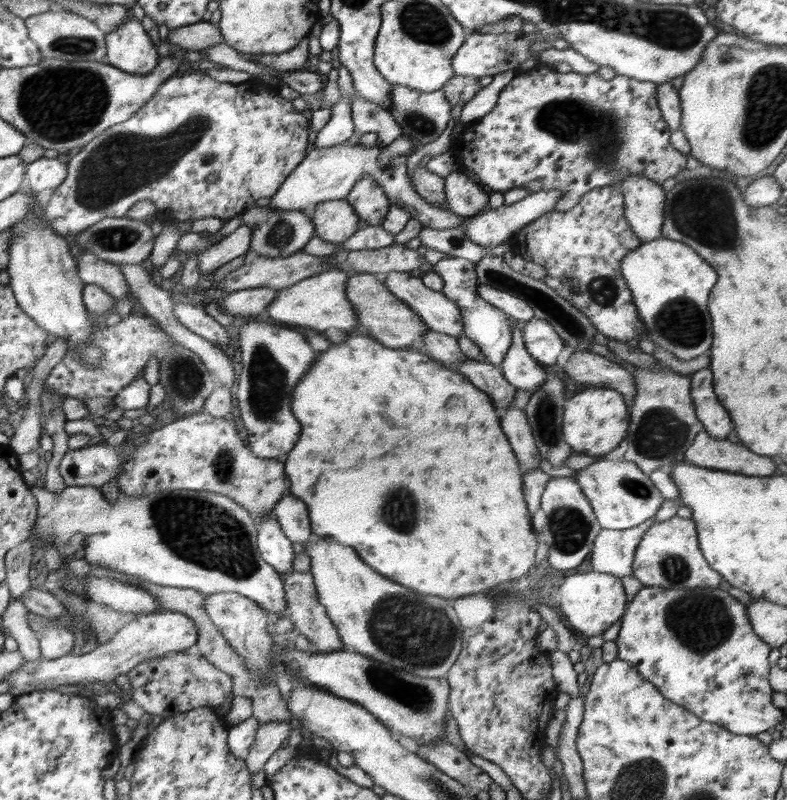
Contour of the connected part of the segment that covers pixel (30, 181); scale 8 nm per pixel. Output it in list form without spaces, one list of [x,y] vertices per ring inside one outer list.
[[[42,157],[27,164],[23,188],[35,193],[42,190],[54,190],[64,182],[66,175],[67,165],[58,157]]]

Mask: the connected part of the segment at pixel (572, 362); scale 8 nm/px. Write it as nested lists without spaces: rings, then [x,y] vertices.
[[[574,351],[564,366],[570,378],[594,387],[608,387],[623,394],[628,410],[636,398],[634,377],[626,368],[592,352]]]

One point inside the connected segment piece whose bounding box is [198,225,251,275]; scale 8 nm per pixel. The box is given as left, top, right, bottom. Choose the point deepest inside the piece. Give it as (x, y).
(236, 244)

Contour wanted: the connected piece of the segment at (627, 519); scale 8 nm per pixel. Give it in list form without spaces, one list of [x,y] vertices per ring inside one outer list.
[[[602,458],[588,468],[577,471],[572,478],[588,498],[596,520],[603,529],[624,530],[638,526],[653,518],[665,502],[649,476],[639,470],[634,462],[612,462]]]

